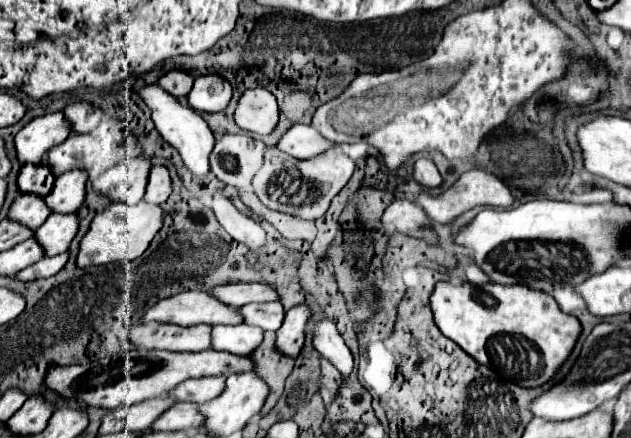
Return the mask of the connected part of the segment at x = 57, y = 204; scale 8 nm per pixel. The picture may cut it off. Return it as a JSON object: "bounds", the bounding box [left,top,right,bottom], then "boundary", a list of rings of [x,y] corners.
{"bounds":[44,170,88,214],"boundary":[[[70,170],[56,178],[52,192],[44,198],[46,206],[54,214],[72,214],[84,200],[84,184],[88,174],[82,170]]]}

